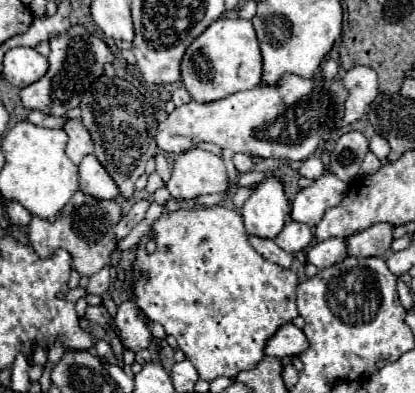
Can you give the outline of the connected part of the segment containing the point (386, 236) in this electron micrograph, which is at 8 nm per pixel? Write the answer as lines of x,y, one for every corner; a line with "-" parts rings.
379,222
351,236
349,238
349,256
357,256
357,258
383,256
393,242
395,228
397,226
391,222

